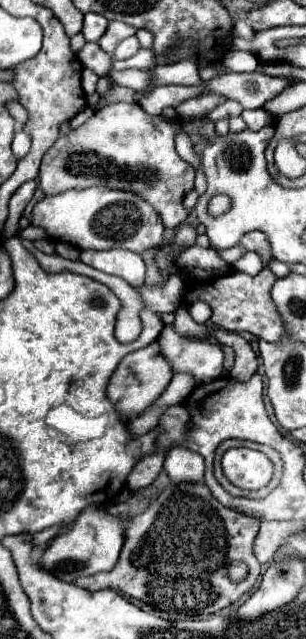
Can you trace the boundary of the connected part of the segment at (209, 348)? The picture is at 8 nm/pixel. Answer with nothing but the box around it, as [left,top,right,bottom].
[158,326,224,384]

